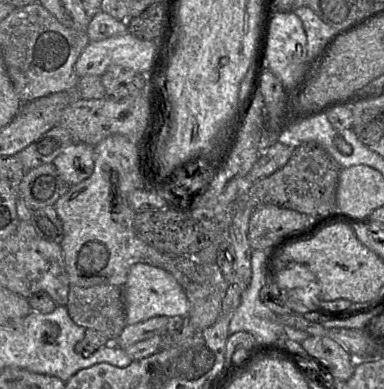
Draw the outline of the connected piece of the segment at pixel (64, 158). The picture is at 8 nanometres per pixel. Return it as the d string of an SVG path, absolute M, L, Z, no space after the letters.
M75 142L52 162L62 179L70 186L91 176L94 170L94 146Z

